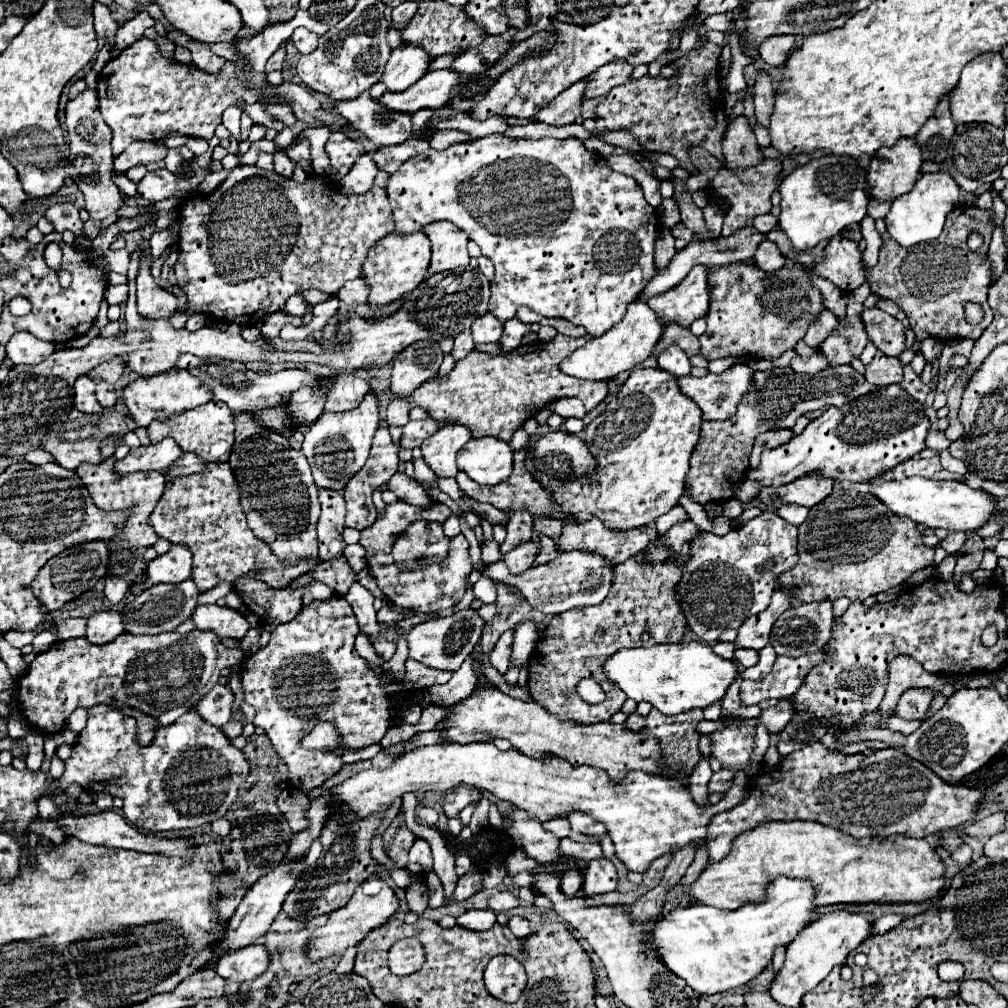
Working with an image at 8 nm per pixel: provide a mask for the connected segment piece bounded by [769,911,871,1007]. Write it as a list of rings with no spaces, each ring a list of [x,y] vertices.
[[[833,911],[817,921],[809,923],[789,945],[787,945],[787,957],[781,967],[781,971],[775,975],[769,995],[785,1005],[785,1007],[801,1007],[801,997],[817,987],[835,965],[845,963],[847,955],[861,945],[863,939],[869,937],[871,927],[871,915],[859,915],[849,911]]]

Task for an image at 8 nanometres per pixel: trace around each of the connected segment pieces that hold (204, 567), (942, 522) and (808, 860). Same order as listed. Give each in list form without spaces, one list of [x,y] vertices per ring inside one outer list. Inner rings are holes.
[[[205,463],[203,473],[167,481],[165,493],[149,515],[155,533],[173,545],[189,547],[193,555],[193,581],[199,593],[205,593],[221,581],[233,583],[239,577],[253,577],[271,587],[287,587],[297,577],[309,573],[321,559],[299,559],[295,563],[277,559],[271,547],[249,531],[237,481],[227,463]]]
[[[881,475],[871,479],[871,495],[875,495],[881,503],[887,505],[891,513],[901,519],[911,519],[913,523],[931,527],[931,529],[947,529],[947,531],[975,531],[995,513],[995,501],[985,493],[971,489],[961,481],[937,481],[925,477],[907,477],[901,481],[885,481]]]
[[[789,821],[789,823],[765,823],[749,833],[741,833],[735,843],[733,843],[733,849],[731,853],[721,859],[719,863],[709,863],[707,869],[701,873],[701,877],[691,885],[691,895],[697,903],[703,903],[703,905],[711,905],[711,907],[719,907],[719,909],[737,909],[745,903],[759,903],[759,901],[765,901],[765,889],[771,881],[777,879],[777,875],[783,875],[783,877],[791,877],[791,879],[809,879],[813,883],[813,889],[815,889],[815,907],[823,907],[823,905],[841,905],[841,903],[853,903],[853,905],[863,905],[863,903],[923,903],[923,901],[931,901],[935,899],[943,889],[945,889],[945,865],[943,865],[943,859],[935,853],[933,845],[929,845],[925,839],[909,839],[909,837],[897,837],[897,835],[891,835],[887,839],[881,839],[881,837],[851,837],[847,833],[841,833],[839,829],[833,829],[829,825],[821,825],[821,823],[813,823],[813,821]]]

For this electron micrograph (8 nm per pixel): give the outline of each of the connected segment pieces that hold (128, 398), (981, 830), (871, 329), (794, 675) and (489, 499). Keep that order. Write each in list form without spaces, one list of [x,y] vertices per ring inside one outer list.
[[[167,371],[155,377],[139,377],[129,387],[123,389],[125,405],[133,417],[133,421],[139,427],[149,427],[151,421],[167,421],[171,415],[195,409],[199,405],[205,405],[213,399],[213,393],[209,387],[205,387],[197,377],[193,377],[189,371]]]
[[[999,811],[999,813],[993,813],[985,819],[979,819],[975,823],[971,823],[969,827],[963,829],[965,835],[969,837],[975,837],[975,839],[987,839],[991,835],[997,835],[1003,831],[1003,825],[1005,825],[1005,813]]]
[[[873,307],[861,313],[861,321],[865,331],[869,333],[869,341],[885,355],[899,357],[905,349],[905,329],[901,321],[891,317],[889,313]]]
[[[823,651],[801,657],[777,657],[771,673],[761,681],[741,683],[741,705],[757,705],[763,699],[789,699],[803,683],[807,673],[827,655]]]
[[[529,439],[527,446],[515,453],[515,463],[513,463],[513,473],[509,475],[507,481],[501,481],[499,485],[477,485],[475,481],[471,481],[463,471],[457,473],[457,485],[459,489],[473,501],[477,503],[491,503],[493,507],[501,509],[501,511],[519,511],[519,509],[529,509],[533,515],[549,515],[551,513],[551,505],[553,505],[553,497],[551,497],[551,491],[543,489],[539,485],[539,481],[525,469],[523,465],[523,459],[525,459],[526,452],[530,449],[531,439]]]

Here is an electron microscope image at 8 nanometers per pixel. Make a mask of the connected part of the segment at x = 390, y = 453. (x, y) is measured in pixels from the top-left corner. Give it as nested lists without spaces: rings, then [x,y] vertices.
[[[381,427],[377,429],[375,433],[375,439],[373,439],[373,447],[371,447],[371,455],[367,459],[367,463],[363,465],[363,469],[347,483],[345,491],[343,491],[343,497],[345,497],[345,503],[347,503],[347,519],[345,519],[345,525],[351,527],[351,529],[365,529],[365,527],[371,527],[375,523],[375,517],[377,517],[377,509],[371,501],[371,493],[385,485],[389,481],[389,477],[393,477],[393,473],[397,473],[397,465],[399,465],[399,457],[397,457],[397,447],[393,445],[393,439],[387,431],[387,427]]]

